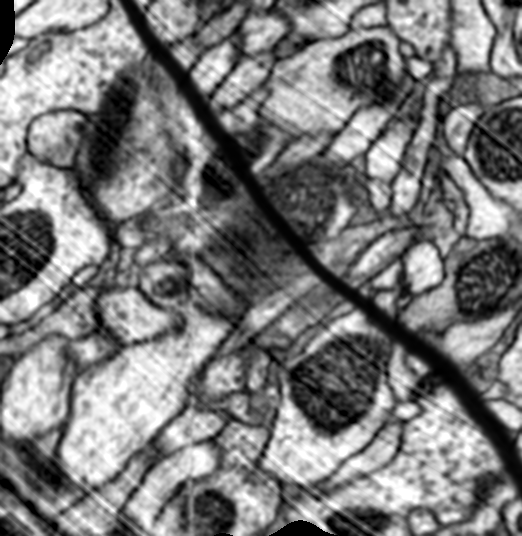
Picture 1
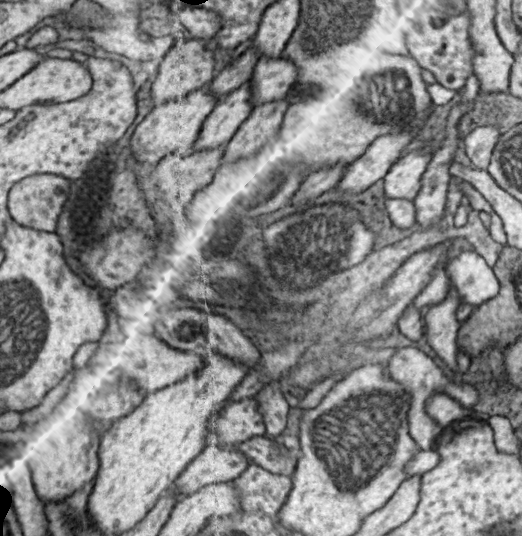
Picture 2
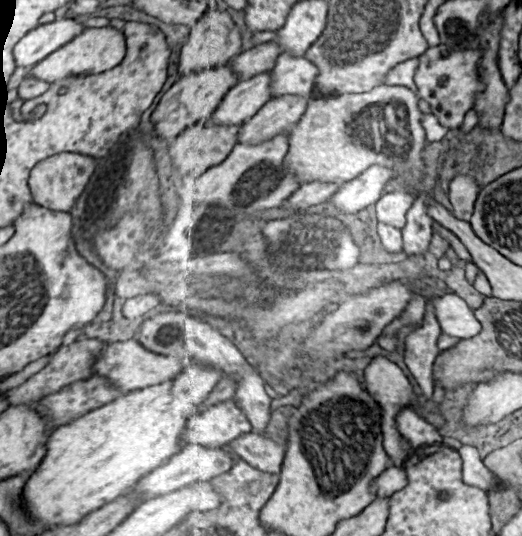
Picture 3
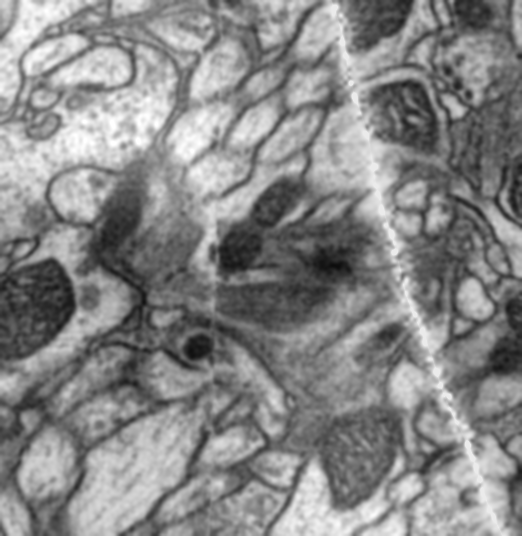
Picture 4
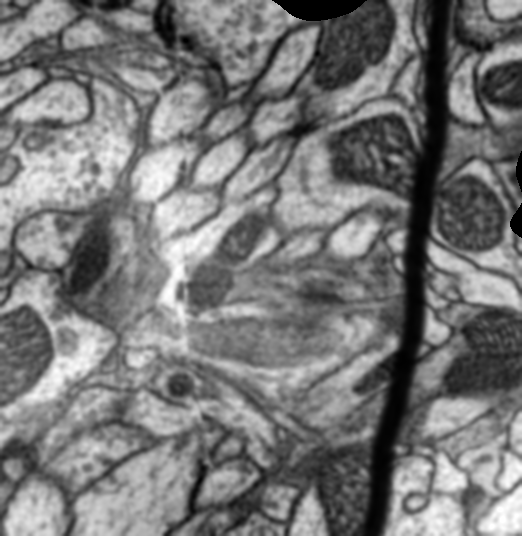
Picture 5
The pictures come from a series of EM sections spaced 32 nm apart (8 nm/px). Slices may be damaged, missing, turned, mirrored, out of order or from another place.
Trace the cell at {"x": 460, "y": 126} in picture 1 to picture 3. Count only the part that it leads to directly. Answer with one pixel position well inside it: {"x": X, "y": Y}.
{"x": 464, "y": 191}

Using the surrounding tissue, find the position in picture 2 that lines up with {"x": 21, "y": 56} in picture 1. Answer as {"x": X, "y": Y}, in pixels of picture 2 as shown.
{"x": 7, "y": 127}

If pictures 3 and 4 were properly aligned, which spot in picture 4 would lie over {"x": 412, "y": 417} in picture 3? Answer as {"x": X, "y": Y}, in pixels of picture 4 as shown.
{"x": 436, "y": 419}

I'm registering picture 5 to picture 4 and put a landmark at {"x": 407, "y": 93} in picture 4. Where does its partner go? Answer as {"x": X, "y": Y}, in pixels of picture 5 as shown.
{"x": 389, "y": 129}

